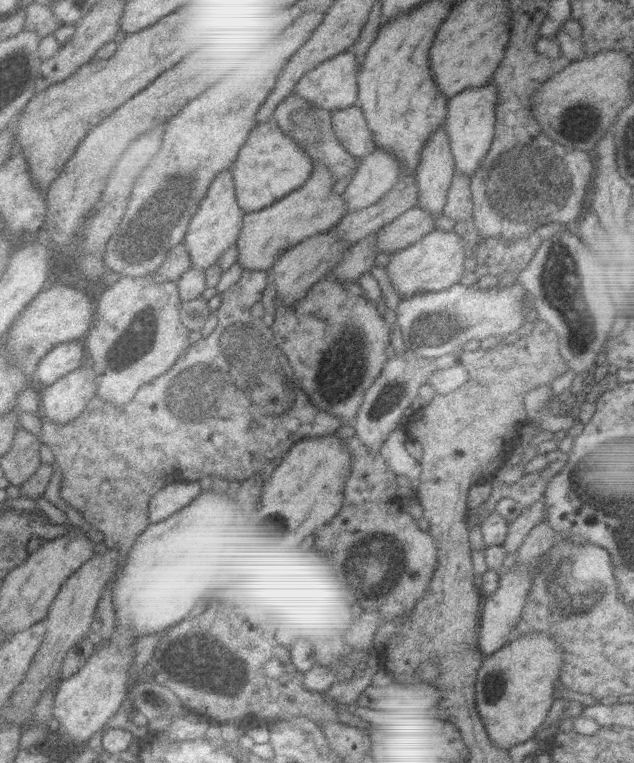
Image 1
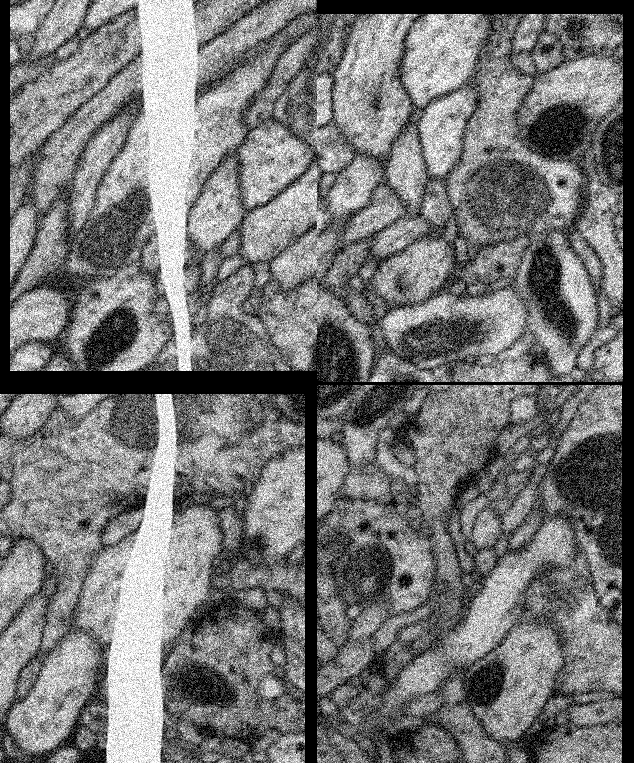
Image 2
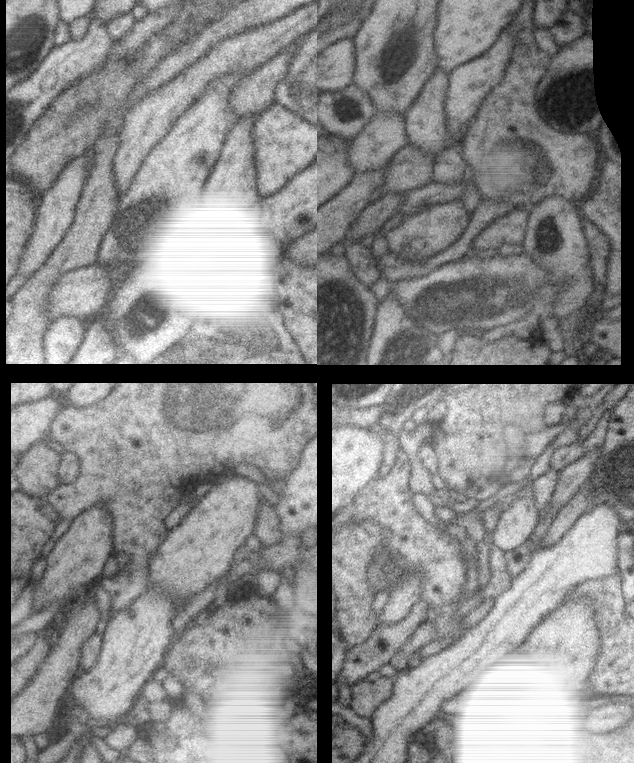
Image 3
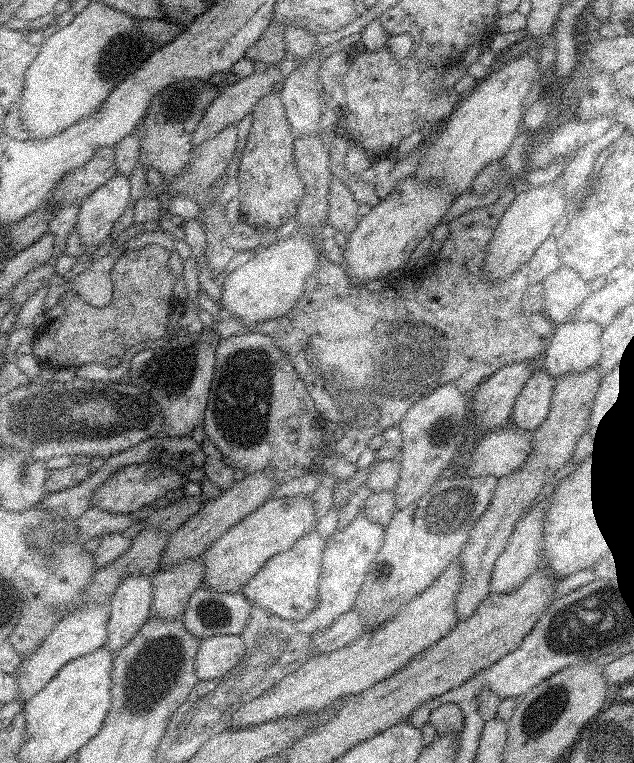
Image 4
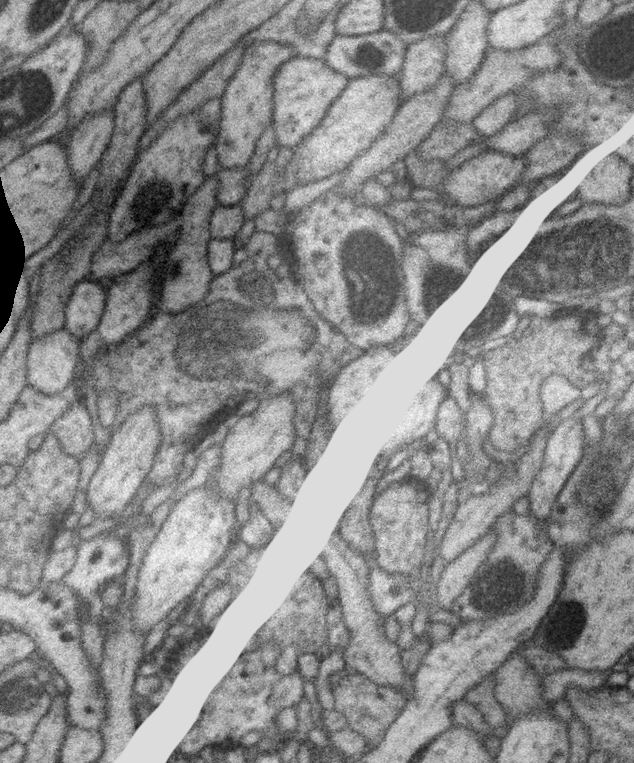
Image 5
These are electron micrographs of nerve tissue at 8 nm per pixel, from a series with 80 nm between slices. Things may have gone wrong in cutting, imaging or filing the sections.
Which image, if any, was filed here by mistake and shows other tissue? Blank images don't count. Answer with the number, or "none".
none

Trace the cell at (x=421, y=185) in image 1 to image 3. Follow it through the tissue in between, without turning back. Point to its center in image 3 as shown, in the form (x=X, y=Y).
(x=425, y=121)

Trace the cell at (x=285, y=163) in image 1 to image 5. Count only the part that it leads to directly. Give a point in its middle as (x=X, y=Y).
(x=304, y=88)

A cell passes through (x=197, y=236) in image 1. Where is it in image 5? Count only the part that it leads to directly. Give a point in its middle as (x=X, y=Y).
(x=246, y=104)

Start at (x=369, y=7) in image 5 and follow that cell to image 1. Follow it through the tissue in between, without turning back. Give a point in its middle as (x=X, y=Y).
(x=332, y=85)

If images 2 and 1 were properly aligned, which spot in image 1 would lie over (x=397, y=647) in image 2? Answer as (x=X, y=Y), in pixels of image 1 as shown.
(x=404, y=642)

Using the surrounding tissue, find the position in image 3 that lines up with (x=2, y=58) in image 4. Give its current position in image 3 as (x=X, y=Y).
(x=630, y=662)

